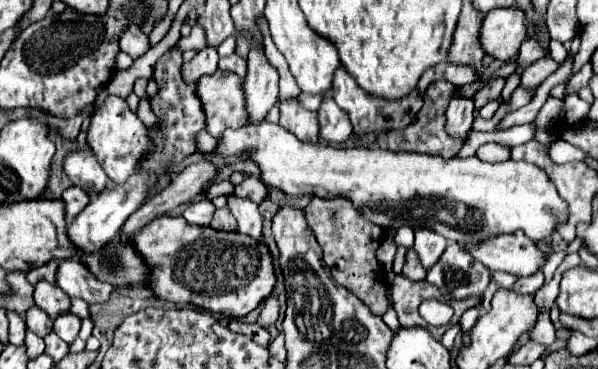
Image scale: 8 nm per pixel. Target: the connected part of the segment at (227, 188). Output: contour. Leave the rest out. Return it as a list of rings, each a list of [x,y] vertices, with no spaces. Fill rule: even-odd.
[[[223,180],[223,182],[215,184],[215,186],[211,186],[205,196],[207,196],[207,200],[213,200],[213,198],[217,198],[217,196],[229,196],[231,192],[233,192],[231,182],[229,182],[229,180]]]

